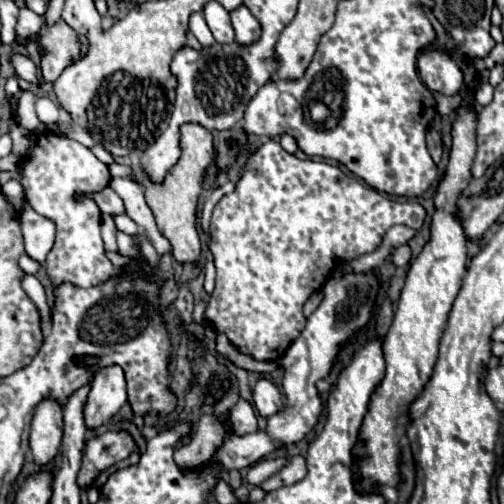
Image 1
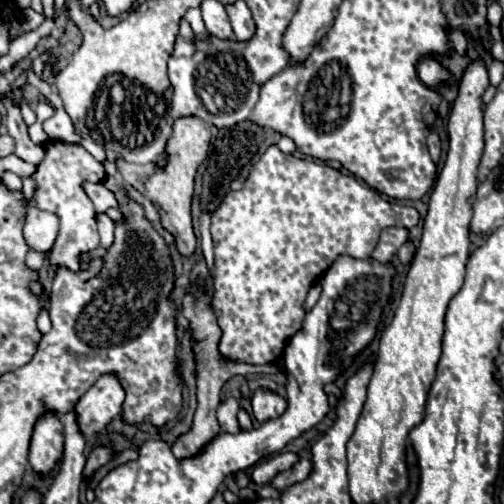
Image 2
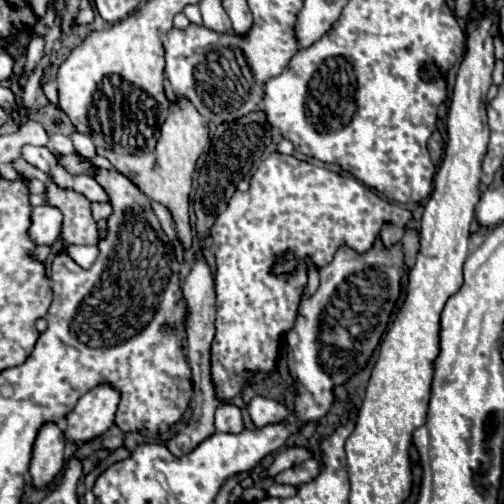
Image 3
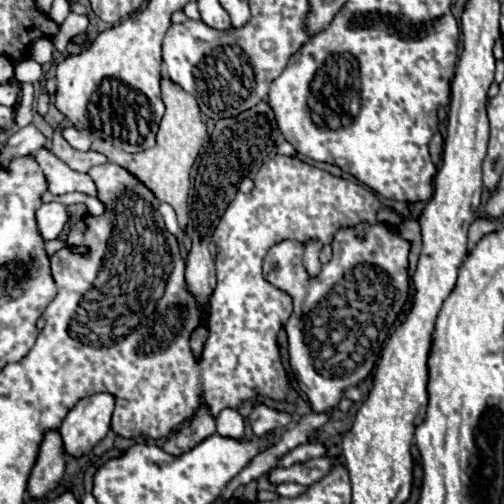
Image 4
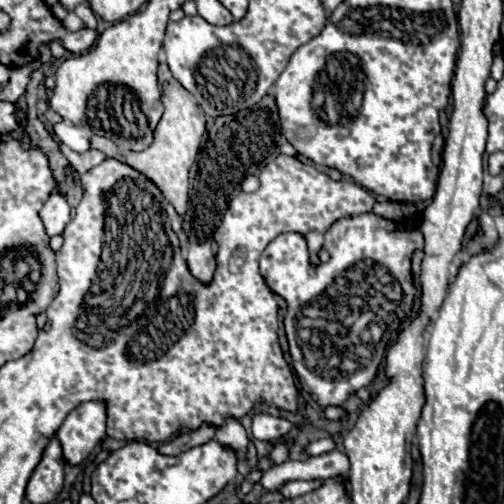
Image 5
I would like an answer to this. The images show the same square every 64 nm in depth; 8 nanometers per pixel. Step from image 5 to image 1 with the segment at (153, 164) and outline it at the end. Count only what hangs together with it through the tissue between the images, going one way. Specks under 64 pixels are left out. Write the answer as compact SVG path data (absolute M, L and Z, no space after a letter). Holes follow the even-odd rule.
M182 124L180 126L180 158L164 176L162 182L154 182L146 172L138 172L132 178L144 188L144 196L148 206L152 208L160 232L170 240L172 254L178 262L196 262L200 256L200 238L196 230L196 200L202 190L202 174L206 166L212 164L214 144L212 134L200 124Z

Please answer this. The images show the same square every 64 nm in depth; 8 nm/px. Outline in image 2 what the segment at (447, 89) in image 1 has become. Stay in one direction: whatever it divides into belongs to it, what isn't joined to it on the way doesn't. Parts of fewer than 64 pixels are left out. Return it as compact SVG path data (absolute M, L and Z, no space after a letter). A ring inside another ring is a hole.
M422 60L418 64L418 76L424 84L436 88L440 82L450 82L450 76L448 76L448 70L438 62L438 60Z

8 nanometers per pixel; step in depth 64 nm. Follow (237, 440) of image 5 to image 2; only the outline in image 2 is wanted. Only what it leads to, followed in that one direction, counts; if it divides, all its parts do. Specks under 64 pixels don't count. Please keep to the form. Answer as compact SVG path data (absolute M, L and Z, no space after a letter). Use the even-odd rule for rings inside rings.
M228 398L228 400L224 400L220 404L220 408L218 408L218 424L220 424L222 432L232 432L232 434L240 432L240 424L238 424L238 418L236 418L238 410L240 410L240 404L238 404L236 398Z

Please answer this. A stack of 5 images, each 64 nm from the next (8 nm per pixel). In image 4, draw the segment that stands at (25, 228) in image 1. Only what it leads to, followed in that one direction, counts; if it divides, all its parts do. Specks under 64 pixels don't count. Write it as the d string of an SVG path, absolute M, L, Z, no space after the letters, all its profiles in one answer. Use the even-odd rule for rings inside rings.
M48 202L36 210L36 220L38 220L38 226L40 226L44 240L54 240L60 236L60 232L68 224L70 214L64 204Z

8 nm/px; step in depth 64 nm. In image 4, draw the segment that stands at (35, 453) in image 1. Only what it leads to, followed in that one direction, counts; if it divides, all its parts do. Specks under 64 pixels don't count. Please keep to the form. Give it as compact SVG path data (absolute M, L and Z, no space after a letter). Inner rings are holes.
M50 430L38 452L38 460L28 478L28 492L32 498L40 500L50 490L54 490L64 476L64 444L56 430Z

